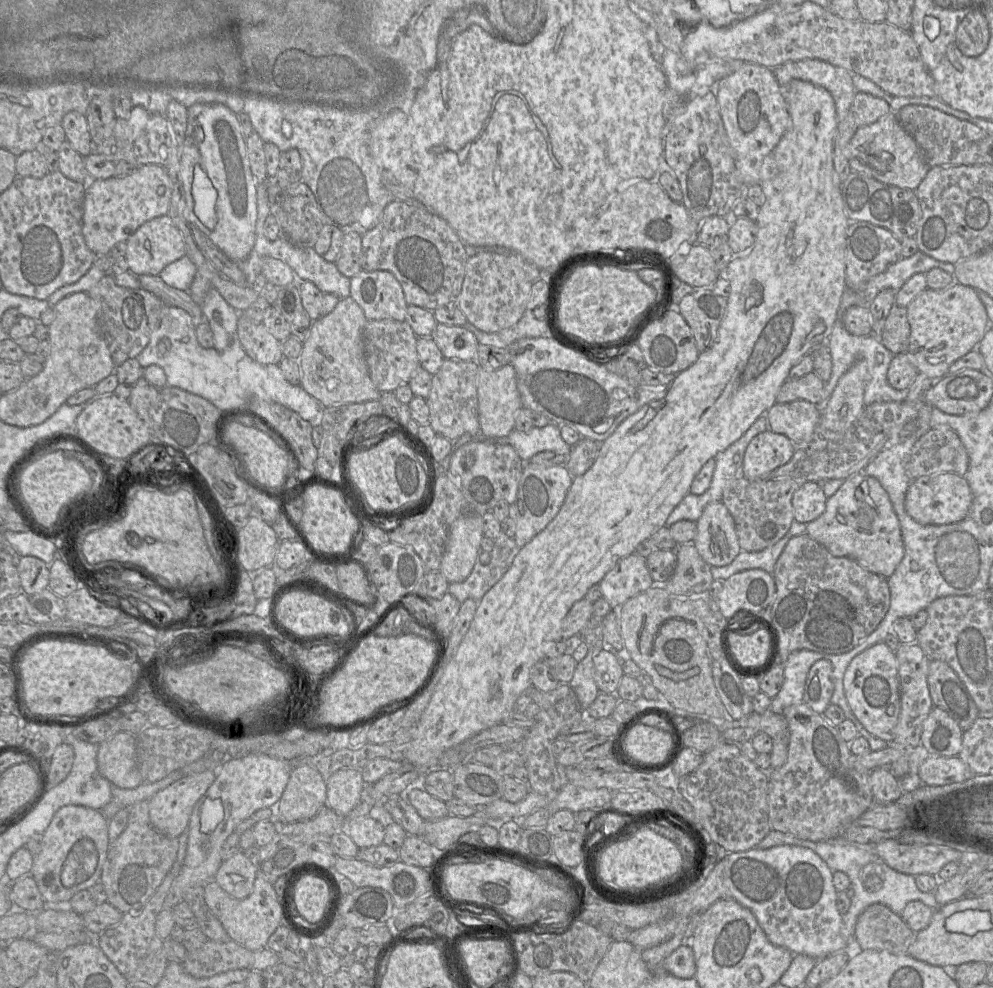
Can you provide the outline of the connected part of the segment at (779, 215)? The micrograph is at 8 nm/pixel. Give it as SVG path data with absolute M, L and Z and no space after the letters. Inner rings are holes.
M799 79L792 80L788 86L784 89L785 92L785 98L787 101L787 107L788 107L788 112L790 115L790 124L789 128L786 131L786 133L782 136L778 144L774 147L774 149L763 159L762 166L760 168L760 178L761 178L761 187L762 191L765 195L765 202L764 204L759 208L759 213L758 217L756 219L756 224L757 224L757 235L756 235L756 240L754 245L751 247L750 250L745 250L742 253L736 253L734 254L734 257L731 259L727 267L723 272L721 272L721 275L724 275L727 280L729 281L730 285L730 294L727 298L727 309L726 309L726 314L724 318L722 319L719 329L718 329L718 334L717 337L712 344L712 346L707 349L704 352L699 353L699 356L697 360L686 370L678 373L675 375L674 380L672 383L668 386L667 388L667 393L664 398L652 401L650 403L645 404L642 406L638 411L635 413L631 414L628 416L626 419L624 419L620 425L616 428L616 430L602 443L600 443L600 450L599 454L594 462L594 464L591 466L591 468L585 472L581 476L577 476L573 478L572 484L567 492L566 499L560 508L560 511L558 514L555 516L555 518L536 536L532 538L531 541L529 541L527 544L525 544L523 547L520 548L518 554L515 556L512 565L508 569L508 571L502 576L502 578L492 587L490 588L485 595L482 597L482 599L478 602L478 606L474 615L474 618L469 626L469 629L465 636L463 637L460 645L457 648L456 653L454 656L450 659L450 661L443 666L443 668L439 671L438 675L440 677L440 680L438 684L435 687L435 691L432 694L432 697L422 713L419 721L416 723L416 734L415 737L412 739L412 741L409 743L406 749L404 749L404 762L412 765L414 768L417 768L418 770L422 771L430 771L434 769L453 769L453 768L435 768L439 764L439 760L441 756L448 751L449 749L459 745L463 741L477 735L481 731L488 729L494 725L501 724L502 720L512 711L514 711L514 704L517 700L517 698L526 691L526 689L532 685L531 683L531 669L536 664L538 661L542 661L542 655L544 653L544 649L546 648L546 644L549 642L554 642L554 641L560 641L562 640L562 622L563 619L565 618L566 614L569 612L573 604L583 598L585 598L586 593L588 592L589 588L593 586L594 584L600 584L604 576L615 566L615 564L622 559L623 557L626 557L630 554L633 554L636 550L636 547L643 542L644 540L650 539L652 534L656 532L658 529L666 525L666 520L673 511L673 509L681 502L681 500L688 494L690 493L690 486L695 478L695 476L699 473L703 465L711 458L715 458L715 456L724 451L727 447L729 447L732 443L737 441L750 427L751 425L759 418L761 415L766 415L766 412L777 402L776 397L778 394L778 391L780 390L781 386L784 384L784 382L789 378L789 372L790 369L796 365L800 359L807 355L808 349L813 346L814 344L818 342L826 342L828 346L828 337L830 336L834 323L837 319L837 312L840 306L841 302L841 297L842 294L845 290L846 287L846 281L845 281L845 276L846 276L846 239L847 239L847 228L849 226L849 219L847 218L844 209L843 209L843 200L842 200L842 194L841 194L841 181L839 180L838 174L836 173L834 169L834 164L833 164L833 150L834 150L834 140L837 132L837 125L838 125L838 120L836 116L836 109L835 109L835 102L832 97L832 95L823 87L815 85L811 82L808 81L803 81ZM819 321L822 321L824 323L824 330L821 333L815 334L813 331L813 328L815 324Z

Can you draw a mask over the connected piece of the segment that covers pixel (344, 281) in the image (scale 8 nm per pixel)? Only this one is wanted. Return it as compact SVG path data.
M269 179L257 185L257 221L255 244L249 256L238 262L239 268L245 274L246 285L252 287L257 275L261 273L262 261L266 257L280 259L291 267L298 281L310 281L314 283L322 293L330 293L339 299L350 296L350 278L344 276L337 269L335 263L326 261L312 246L299 246L292 243L288 238L279 236L276 240L269 240L264 230L264 222L271 213L271 203L267 194L267 183Z

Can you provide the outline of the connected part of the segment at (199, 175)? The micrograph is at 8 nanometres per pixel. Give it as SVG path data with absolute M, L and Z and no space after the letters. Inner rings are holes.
M199 164L194 166L192 195L195 214L205 226L214 228L217 223L215 210L217 191Z

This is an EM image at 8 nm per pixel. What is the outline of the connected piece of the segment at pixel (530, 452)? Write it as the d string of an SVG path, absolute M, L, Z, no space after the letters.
M555 423L544 427L534 426L529 431L514 429L505 437L486 439L511 445L524 462L529 462L534 455L543 451L569 455L571 449L561 436L560 427Z

